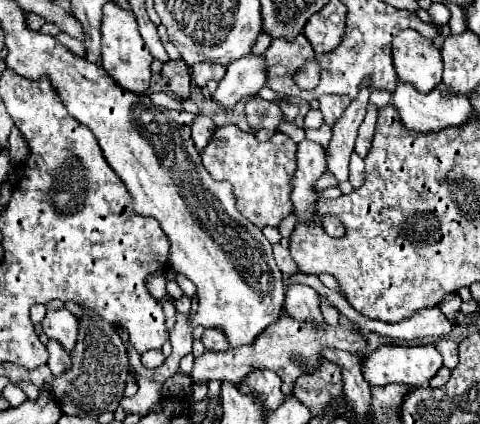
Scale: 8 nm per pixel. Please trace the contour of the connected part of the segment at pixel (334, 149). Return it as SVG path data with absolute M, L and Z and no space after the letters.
M364 83L360 95L348 105L344 115L332 127L332 139L326 147L326 173L332 173L336 179L348 177L348 161L354 151L354 141L358 127L364 121L364 113L368 107L368 83Z

